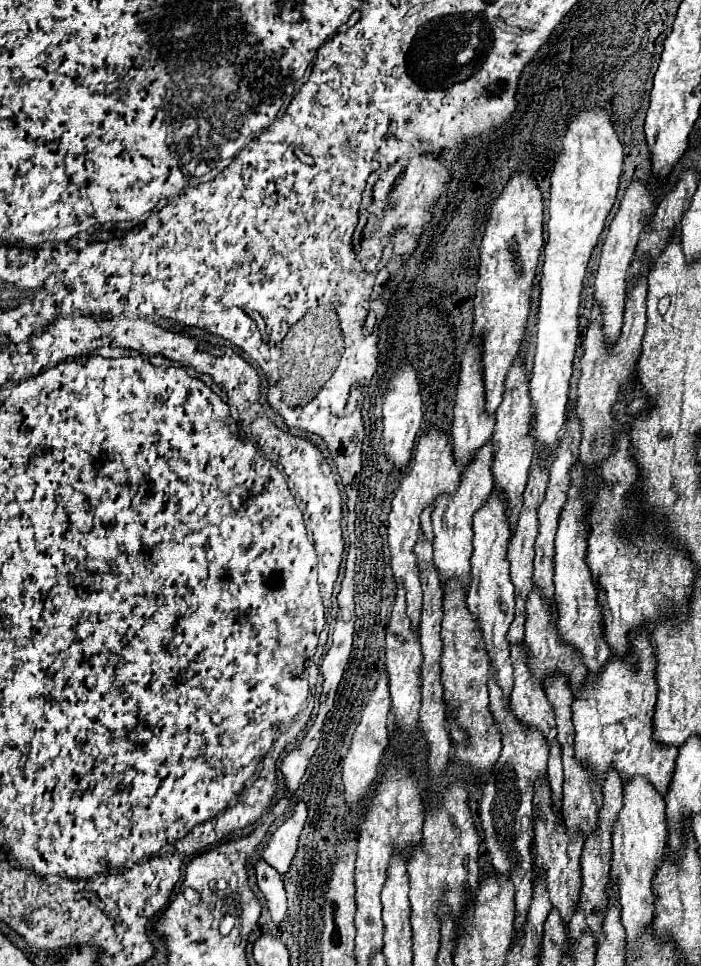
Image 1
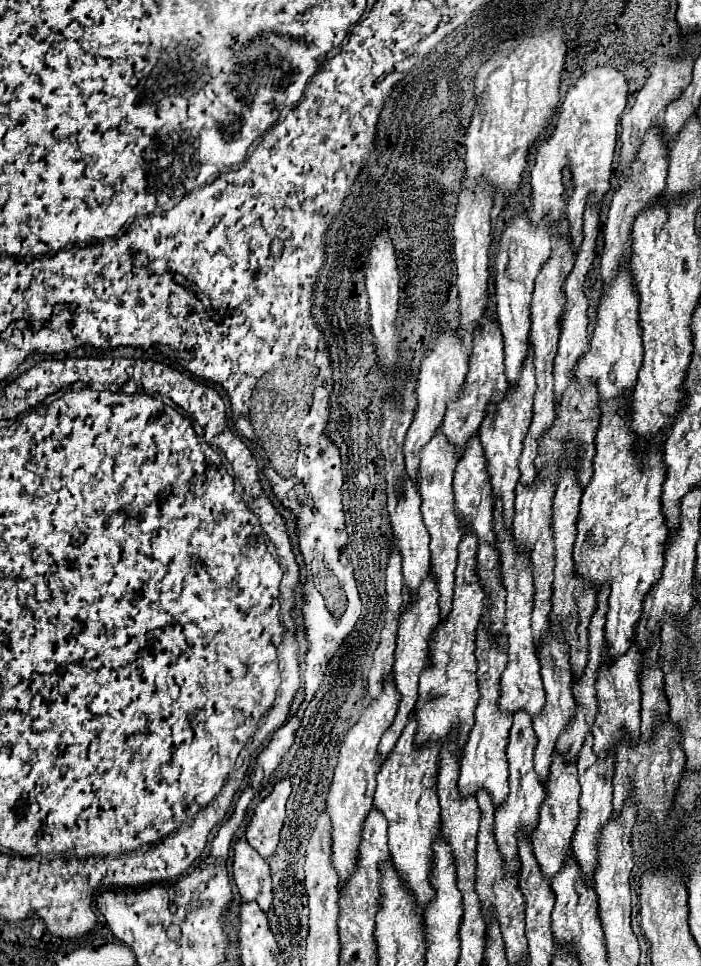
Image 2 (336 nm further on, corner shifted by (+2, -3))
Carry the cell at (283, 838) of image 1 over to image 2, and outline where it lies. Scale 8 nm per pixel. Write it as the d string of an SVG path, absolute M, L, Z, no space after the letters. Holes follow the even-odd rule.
M281 780L273 786L273 792L257 804L255 814L247 826L245 838L253 850L257 850L265 860L275 854L279 844L279 832L285 820L285 804L291 794L291 782Z

